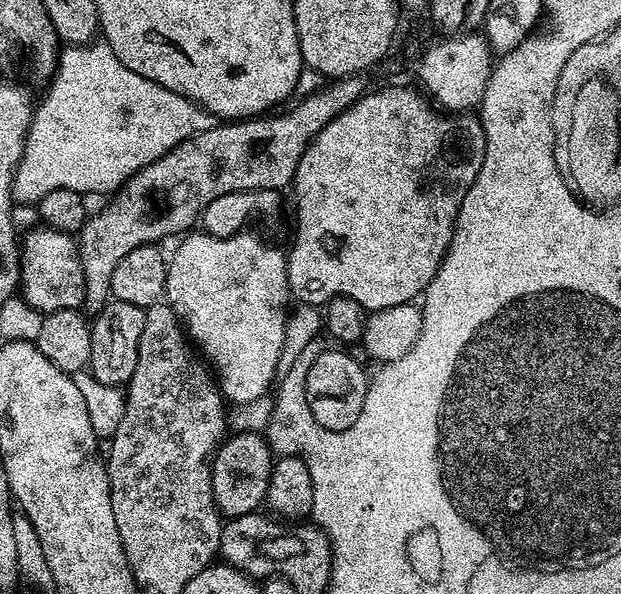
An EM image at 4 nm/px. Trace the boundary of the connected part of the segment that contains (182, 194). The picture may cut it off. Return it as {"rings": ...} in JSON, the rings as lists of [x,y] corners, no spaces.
{"rings":[[[349,75],[343,79],[327,82],[314,94],[307,94],[299,98],[299,103],[291,111],[283,115],[279,113],[267,113],[253,119],[240,119],[237,121],[222,121],[212,129],[184,141],[173,147],[164,157],[152,161],[152,165],[144,165],[135,175],[130,176],[121,187],[118,188],[114,199],[103,211],[98,211],[89,216],[81,231],[77,232],[76,242],[80,253],[80,265],[84,265],[84,289],[86,290],[85,310],[97,313],[111,298],[112,273],[120,260],[132,249],[157,244],[157,239],[166,239],[169,235],[181,236],[189,232],[193,223],[197,224],[202,214],[216,197],[226,193],[235,193],[236,190],[285,190],[293,184],[296,165],[300,165],[300,157],[306,146],[348,105],[355,103],[358,98],[366,94],[368,84],[362,75]]]}

